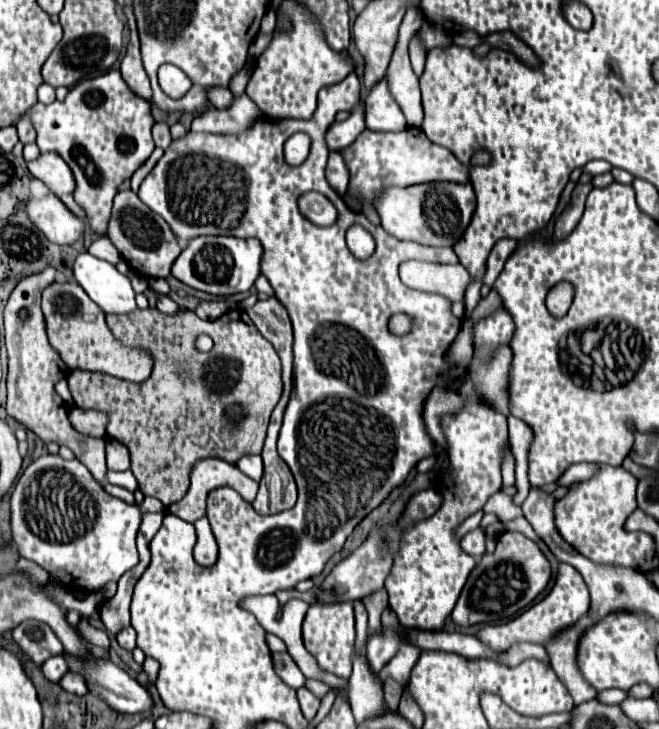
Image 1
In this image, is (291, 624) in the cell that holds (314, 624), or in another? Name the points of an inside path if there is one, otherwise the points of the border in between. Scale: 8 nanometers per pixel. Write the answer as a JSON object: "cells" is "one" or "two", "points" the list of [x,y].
{"cells":"two","points":[[310,606],[302,624],[302,638],[307,651],[315,656],[322,670],[348,680]]}

